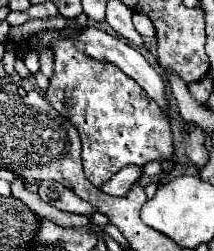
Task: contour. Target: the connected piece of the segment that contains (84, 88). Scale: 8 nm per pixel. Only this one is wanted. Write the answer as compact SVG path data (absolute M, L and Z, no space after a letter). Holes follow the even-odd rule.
M68 25L60 31L58 39L54 39L54 43L50 45L52 53L54 53L54 75L50 79L50 89L46 93L50 105L64 115L80 133L82 139L82 165L84 165L84 173L86 179L100 187L102 183L106 183L112 175L116 175L122 167L126 165L138 165L144 167L148 161L168 161L174 155L174 143L172 143L172 129L168 119L164 117L162 111L158 111L158 105L154 101L150 101L142 87L130 79L126 73L122 73L114 63L106 63L106 61L98 61L90 55L86 55L84 51L74 47L72 41L72 33L76 33L80 27L78 25ZM64 101L68 101L72 105L72 109L64 107Z

